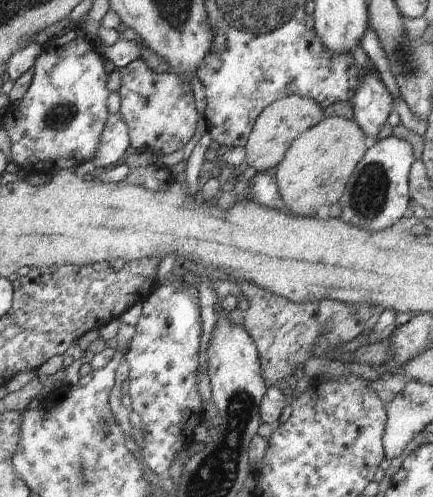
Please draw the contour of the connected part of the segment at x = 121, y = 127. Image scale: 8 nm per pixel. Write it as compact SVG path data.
M115 114L106 120L96 155L92 161L97 167L103 166L105 168L105 166L117 164L125 152L131 152L128 128L120 116Z

